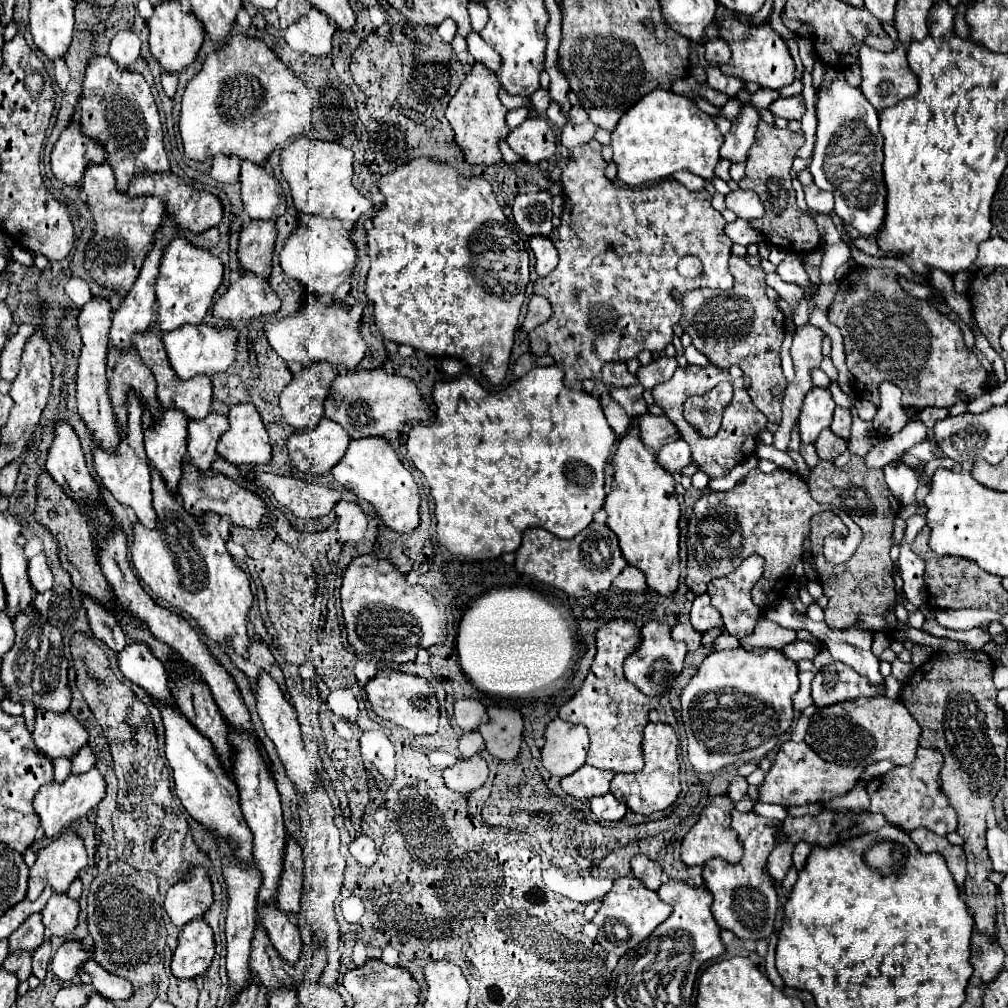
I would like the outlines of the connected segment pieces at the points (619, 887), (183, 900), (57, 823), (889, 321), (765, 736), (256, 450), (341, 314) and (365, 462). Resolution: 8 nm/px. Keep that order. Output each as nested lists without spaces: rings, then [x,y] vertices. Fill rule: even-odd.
[[[620,877],[614,881],[614,887],[602,899],[600,909],[596,911],[592,923],[598,927],[596,941],[602,945],[604,951],[616,953],[622,957],[626,951],[634,949],[640,941],[644,941],[662,921],[668,919],[672,907],[666,905],[656,891],[648,891],[640,879],[636,877]]]
[[[192,869],[188,879],[172,885],[164,899],[164,909],[176,927],[184,927],[194,919],[202,919],[202,915],[212,905],[212,883],[204,869]]]
[[[90,769],[84,775],[70,775],[66,779],[66,783],[62,783],[62,785],[50,783],[48,787],[40,787],[40,791],[36,793],[36,797],[32,801],[32,807],[40,819],[44,837],[54,839],[62,831],[70,829],[74,821],[78,821],[82,815],[86,815],[92,807],[96,807],[104,799],[104,789],[106,789],[106,783],[104,783],[102,775],[98,773],[98,769]]]
[[[856,267],[848,275],[842,277],[838,285],[838,293],[828,311],[830,323],[834,323],[844,337],[846,363],[850,373],[854,375],[854,395],[866,401],[872,401],[876,407],[880,405],[878,385],[882,381],[892,381],[902,389],[902,407],[916,415],[926,407],[952,407],[960,397],[976,399],[988,391],[986,371],[980,365],[978,357],[964,347],[960,327],[928,301],[916,299],[908,295],[896,281],[894,271],[890,269],[864,269]]]
[[[738,647],[710,653],[698,667],[698,673],[690,679],[688,687],[682,691],[682,721],[688,737],[688,759],[692,767],[700,773],[716,773],[724,767],[758,761],[768,755],[776,747],[780,735],[792,725],[792,695],[796,691],[798,665],[778,649],[746,651]]]
[[[232,405],[228,413],[230,429],[220,437],[216,453],[232,465],[250,465],[250,463],[268,463],[270,443],[264,429],[262,417],[252,405]]]
[[[316,297],[314,303],[304,305],[294,317],[266,323],[266,337],[270,347],[284,359],[284,363],[296,361],[306,367],[316,361],[328,361],[334,371],[348,373],[358,367],[366,353],[366,343],[360,337],[358,327],[360,325],[350,317],[348,311],[338,309]]]
[[[364,437],[352,439],[348,455],[332,467],[334,479],[352,491],[356,497],[366,499],[382,517],[388,529],[398,533],[412,533],[420,525],[420,495],[418,485],[410,471],[400,463],[392,445],[382,437]]]

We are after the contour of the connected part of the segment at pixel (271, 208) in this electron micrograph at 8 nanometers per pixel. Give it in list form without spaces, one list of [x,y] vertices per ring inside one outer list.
[[[242,163],[240,187],[244,211],[252,221],[276,221],[284,215],[286,203],[280,197],[280,183],[266,167]]]

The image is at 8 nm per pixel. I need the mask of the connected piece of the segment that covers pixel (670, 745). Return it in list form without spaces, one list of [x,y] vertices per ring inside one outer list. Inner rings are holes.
[[[648,723],[644,727],[644,741],[642,741],[642,755],[644,767],[636,773],[618,773],[610,783],[610,793],[626,803],[626,807],[640,815],[650,815],[656,811],[668,809],[680,795],[680,765],[676,759],[678,739],[670,725],[666,723]]]

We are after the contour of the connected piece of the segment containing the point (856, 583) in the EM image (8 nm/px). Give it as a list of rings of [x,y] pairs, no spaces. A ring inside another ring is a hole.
[[[852,455],[852,459],[836,467],[832,461],[820,461],[810,475],[810,491],[818,503],[830,503],[846,513],[860,525],[862,541],[846,563],[830,565],[822,549],[810,547],[814,563],[820,571],[820,583],[824,587],[824,595],[828,597],[828,607],[824,611],[826,623],[830,629],[844,629],[852,625],[858,615],[882,615],[888,605],[894,603],[894,579],[892,579],[892,559],[890,559],[890,545],[892,545],[892,521],[898,515],[900,501],[892,495],[884,481],[882,469],[866,467],[864,457]]]

